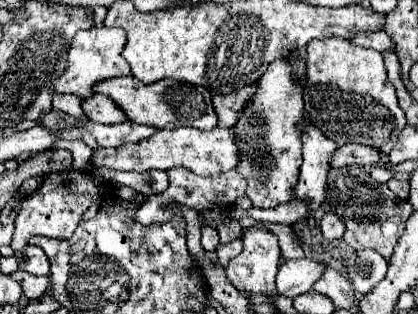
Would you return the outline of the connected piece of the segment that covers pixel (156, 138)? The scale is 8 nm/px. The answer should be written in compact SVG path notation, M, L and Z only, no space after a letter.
M179 127L173 131L157 131L147 141L139 141L135 145L123 145L115 149L97 149L91 157L93 165L103 165L119 171L151 171L161 169L167 171L171 167L187 167L195 175L209 177L215 173L231 171L239 163L239 147L235 141L233 129L215 127L211 131L199 131L191 127Z

